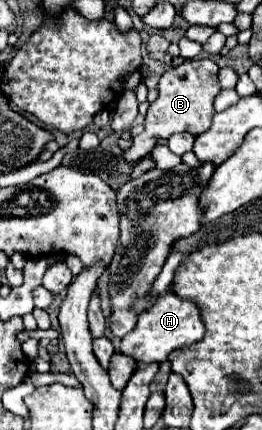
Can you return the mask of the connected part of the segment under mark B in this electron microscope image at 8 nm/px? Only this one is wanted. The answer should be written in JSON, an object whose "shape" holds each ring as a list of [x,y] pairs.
{"shape":[[[188,59],[178,67],[170,67],[158,83],[158,99],[150,105],[146,113],[146,129],[138,137],[132,137],[132,147],[122,151],[124,161],[136,163],[142,157],[150,155],[150,151],[156,145],[158,137],[168,139],[174,133],[186,131],[192,135],[200,135],[210,129],[212,117],[214,117],[214,97],[220,93],[220,83],[218,83],[218,65],[212,59]]]}

